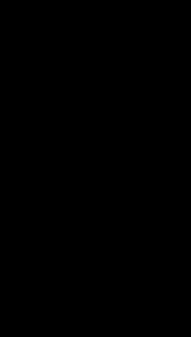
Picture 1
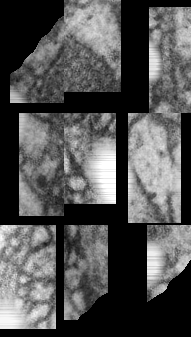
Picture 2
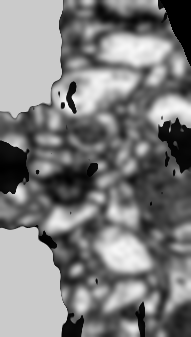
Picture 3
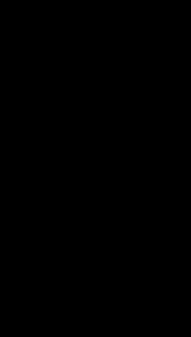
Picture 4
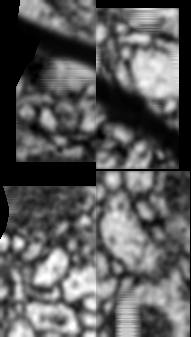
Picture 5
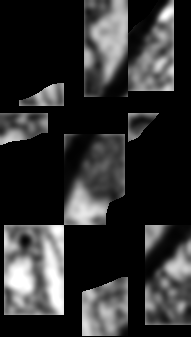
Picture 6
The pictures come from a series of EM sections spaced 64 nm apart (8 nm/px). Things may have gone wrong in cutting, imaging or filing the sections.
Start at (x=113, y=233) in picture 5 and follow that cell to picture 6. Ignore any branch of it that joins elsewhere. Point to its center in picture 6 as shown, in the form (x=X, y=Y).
(x=113, y=39)

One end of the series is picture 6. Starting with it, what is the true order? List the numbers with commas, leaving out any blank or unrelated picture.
6, 2, 3, 5

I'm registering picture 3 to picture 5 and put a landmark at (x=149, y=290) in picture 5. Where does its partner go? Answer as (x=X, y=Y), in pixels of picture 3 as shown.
(x=185, y=288)

